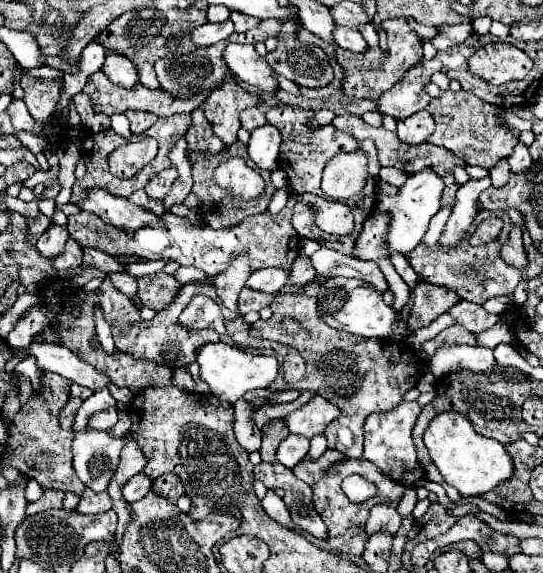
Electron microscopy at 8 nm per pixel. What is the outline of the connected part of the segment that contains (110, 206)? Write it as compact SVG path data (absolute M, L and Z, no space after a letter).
M93 189L89 193L87 203L79 203L79 207L99 215L107 225L117 227L117 229L125 231L127 235L133 235L135 229L161 221L161 217L155 215L153 211L133 205L125 197L115 197L103 189Z

